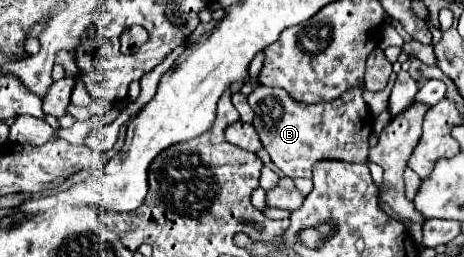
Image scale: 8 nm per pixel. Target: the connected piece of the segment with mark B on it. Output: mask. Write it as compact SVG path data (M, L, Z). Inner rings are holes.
M364 83L342 93L334 101L326 103L302 103L292 99L278 87L256 85L248 95L248 103L254 109L254 129L260 135L262 147L268 151L272 163L284 171L286 177L312 177L312 167L318 161L346 161L364 163L368 159L368 137L372 133L374 117L368 105L362 101Z

